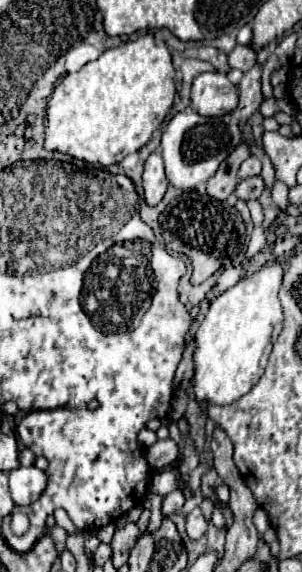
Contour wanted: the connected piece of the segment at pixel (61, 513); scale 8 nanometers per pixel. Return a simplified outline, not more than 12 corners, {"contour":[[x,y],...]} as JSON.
{"contour":[[64,509],[53,514],[56,524],[69,535],[77,534],[79,529]]}

